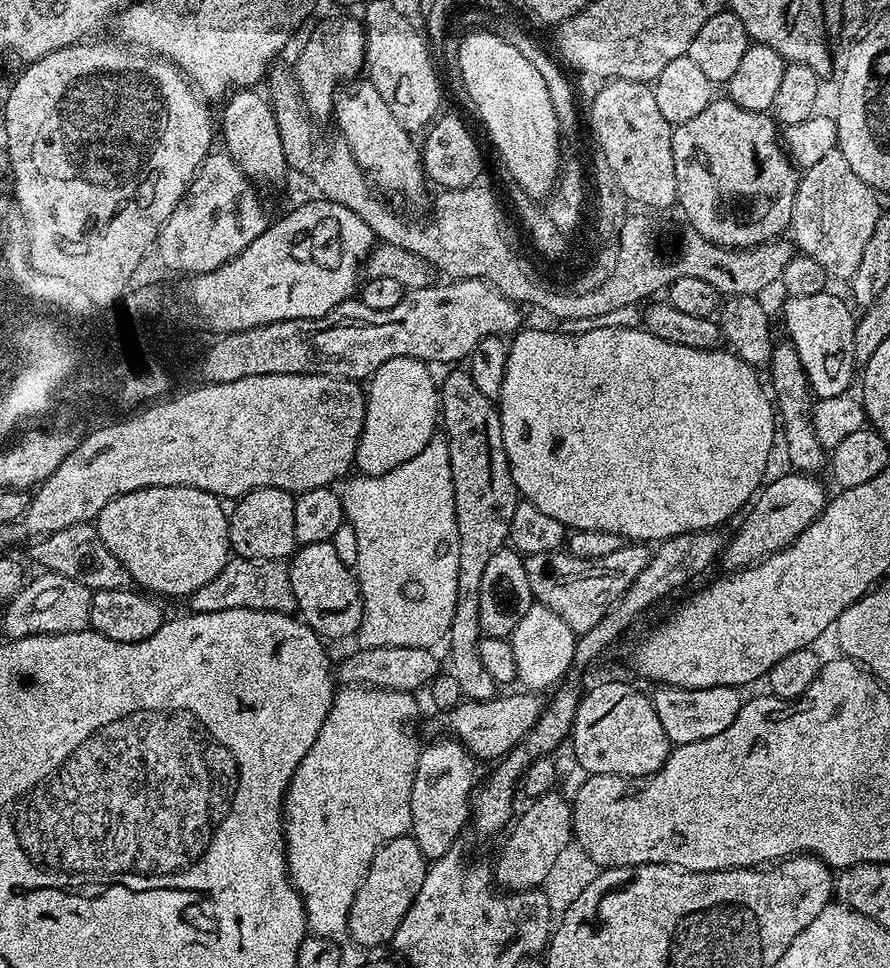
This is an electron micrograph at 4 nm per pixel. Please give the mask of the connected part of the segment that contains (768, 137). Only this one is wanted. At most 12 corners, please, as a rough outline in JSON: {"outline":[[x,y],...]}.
{"outline":[[714,98],[672,130],[678,208],[724,248],[792,223],[768,112]]}

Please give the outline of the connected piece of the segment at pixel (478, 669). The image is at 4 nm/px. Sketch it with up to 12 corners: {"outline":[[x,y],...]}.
{"outline":[[456,366],[439,385],[458,522],[447,675],[494,700],[478,597],[518,502],[497,405]]}

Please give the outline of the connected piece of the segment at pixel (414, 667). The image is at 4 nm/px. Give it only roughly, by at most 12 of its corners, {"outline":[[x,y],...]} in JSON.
{"outline":[[428,646],[355,650],[341,685],[419,693],[441,675]]}

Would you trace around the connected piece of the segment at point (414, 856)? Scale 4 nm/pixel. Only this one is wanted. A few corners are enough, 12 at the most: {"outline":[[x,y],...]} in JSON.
{"outline":[[411,834],[377,848],[348,938],[391,945],[429,863]]}

